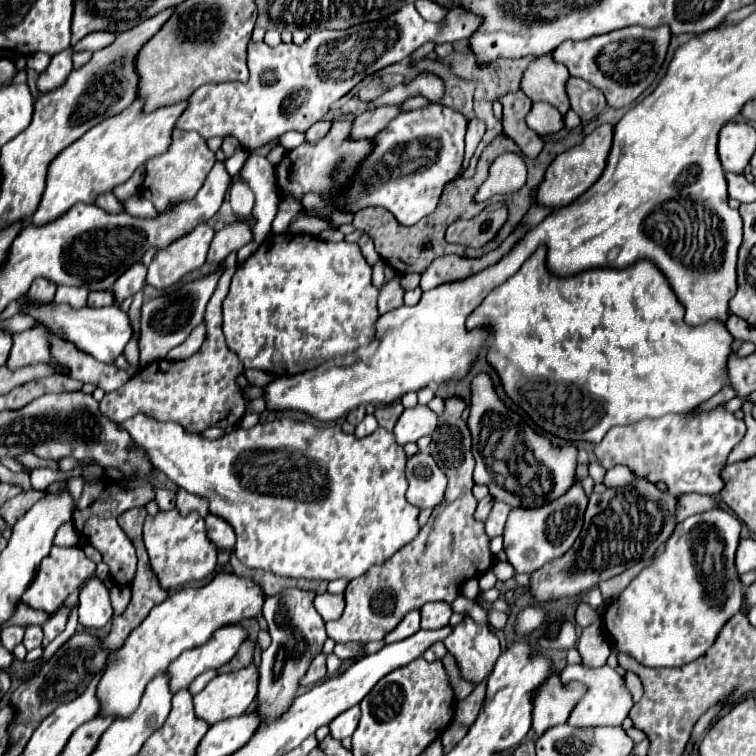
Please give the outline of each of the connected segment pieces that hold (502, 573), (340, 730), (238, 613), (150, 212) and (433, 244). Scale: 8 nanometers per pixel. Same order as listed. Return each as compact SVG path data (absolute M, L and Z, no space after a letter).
M494 560L494 564L492 564L492 568L490 568L494 574L496 574L496 578L498 580L510 580L510 578L514 578L514 568L508 564L508 562L498 562L498 560Z
M354 706L352 710L346 710L344 714L336 716L336 720L332 720L330 726L330 736L334 740L344 740L350 738L358 726L358 718L360 718L360 708Z
M216 572L214 578L200 588L192 588L192 586L184 586L180 590L176 590L172 596L168 596L162 604L154 606L150 610L150 614L142 620L142 624L128 636L128 642L124 642L124 646L120 650L116 650L114 654L110 654L110 664L98 684L98 698L102 702L102 712L100 716L118 716L124 718L128 714L132 714L132 710L140 704L142 692L146 688L146 684L152 680L152 676L164 672L172 660L176 660L184 650L192 648L192 646L200 646L204 642L208 642L208 638L222 626L226 624L236 624L244 618L254 618L257 620L262 630L268 630L268 625L262 616L262 604L264 604L264 592L262 586L256 584L250 578L240 578L234 572Z
M130 196L130 198L126 198L126 200L120 200L120 204L122 204L122 208L124 208L128 214L132 214L132 216L152 218L152 216L158 214L158 212L154 210L152 202L148 202L148 200L142 198L142 196Z
M496 138L490 146L486 146L480 162L478 162L478 168L476 168L476 174L474 178L470 180L458 180L458 182L452 182L444 188L444 194L440 198L440 206L428 216L428 218L422 218L416 226L400 226L392 214L388 214L388 210L380 210L380 208L368 208L368 210L362 210L362 212L356 212L354 214L354 228L366 232L372 240L374 240L374 246L376 246L376 252L382 256L382 260L392 266L396 272L400 270L400 274L422 274L434 258L440 258L440 256L446 256L446 254L458 254L458 256L464 256L466 254L466 248L462 246L450 246L446 240L444 240L444 230L456 222L458 218L472 218L476 216L484 206L486 202L482 204L474 204L470 198L476 190L476 186L480 186L486 176L488 176L488 168L492 164L492 160L504 152L520 152L520 148L508 138Z

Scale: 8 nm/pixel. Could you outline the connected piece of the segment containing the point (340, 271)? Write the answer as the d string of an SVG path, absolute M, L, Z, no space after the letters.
M272 234L232 276L230 292L222 306L226 344L244 368L250 368L250 364L274 364L258 370L276 376L294 376L366 346L374 338L374 322L378 318L378 288L372 286L370 278L372 268L356 244L324 242L310 234Z

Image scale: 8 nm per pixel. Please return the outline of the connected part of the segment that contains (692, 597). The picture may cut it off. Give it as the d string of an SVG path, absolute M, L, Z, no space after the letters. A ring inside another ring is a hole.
M720 508L710 510L710 512L704 512L704 514L690 516L690 518L686 518L684 522L680 522L680 524L676 526L672 538L666 542L664 552L660 554L660 558L656 558L650 566L646 566L646 568L628 584L628 588L626 588L614 602L610 602L610 606L608 606L608 610L612 610L614 616L604 616L604 630L606 630L606 634L608 634L608 638L610 638L610 642L612 642L614 650L616 650L616 654L628 654L628 656L632 656L638 664L650 666L650 668L676 668L676 666L684 666L684 664L688 664L688 662L700 658L700 656L714 644L714 640L716 640L718 632L722 630L722 626L724 626L736 612L740 612L740 608L742 608L742 604L744 604L744 586L742 586L742 582L740 582L740 578L738 578L738 574L736 574L736 566L734 566L734 554L736 554L736 548L738 548L738 540L740 540L740 522L738 522L732 514L728 514L728 512L720 510Z

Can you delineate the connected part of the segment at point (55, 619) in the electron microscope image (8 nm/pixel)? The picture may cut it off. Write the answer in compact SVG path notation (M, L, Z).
M76 604L60 606L60 608L56 610L56 614L52 614L52 616L42 624L42 630L44 630L44 644L48 644L52 638L56 638L56 636L66 628L68 616L72 614L74 608L76 608Z

